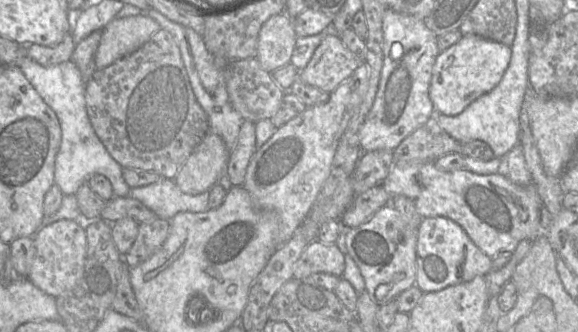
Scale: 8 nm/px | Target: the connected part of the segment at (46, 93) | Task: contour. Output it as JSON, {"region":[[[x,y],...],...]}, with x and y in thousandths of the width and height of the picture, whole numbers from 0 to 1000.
{"region":[[[47,166],[31,181],[29,199],[102,361],[106,437],[95,479],[93,548],[107,581],[130,587],[159,527],[176,524],[190,545],[197,590],[220,593],[225,563],[213,536],[213,506],[190,470],[156,370],[149,334],[147,244],[133,199],[123,181],[73,199]]]}

